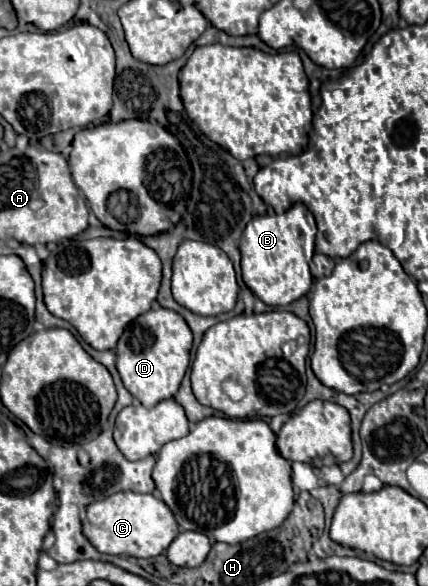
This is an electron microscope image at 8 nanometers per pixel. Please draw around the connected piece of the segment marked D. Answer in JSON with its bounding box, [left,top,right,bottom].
[117,307,193,407]

